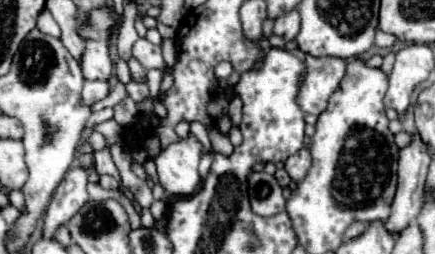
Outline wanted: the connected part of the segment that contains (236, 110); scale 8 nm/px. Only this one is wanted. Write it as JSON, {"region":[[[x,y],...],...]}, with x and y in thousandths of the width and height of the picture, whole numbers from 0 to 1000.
{"region":[[[538,378],[526,406],[526,445],[524,457],[533,476],[533,492],[549,500],[556,476],[556,417],[559,406],[549,378]]]}

